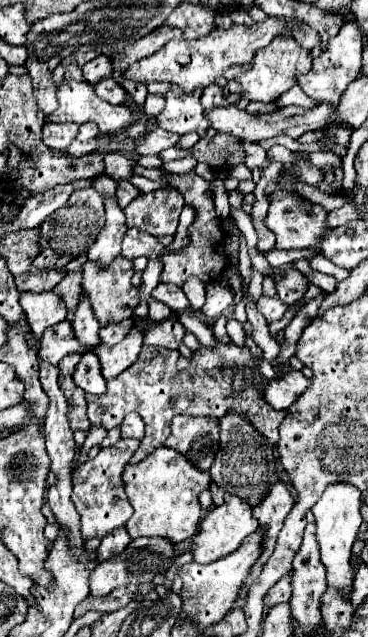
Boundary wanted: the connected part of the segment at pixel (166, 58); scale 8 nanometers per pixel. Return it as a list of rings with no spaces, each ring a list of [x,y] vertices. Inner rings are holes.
[[[270,17],[266,21],[258,21],[252,27],[244,27],[244,25],[232,25],[230,29],[216,29],[210,35],[202,37],[202,39],[194,39],[194,41],[186,41],[186,39],[174,39],[170,43],[166,43],[158,53],[136,61],[134,65],[130,65],[122,75],[124,79],[130,79],[134,83],[152,83],[152,81],[168,81],[178,85],[180,89],[184,89],[186,93],[196,91],[196,89],[204,89],[208,85],[212,85],[218,77],[222,77],[222,73],[232,67],[232,65],[244,65],[250,63],[254,53],[266,45],[270,45],[270,41],[284,29],[282,21]]]

